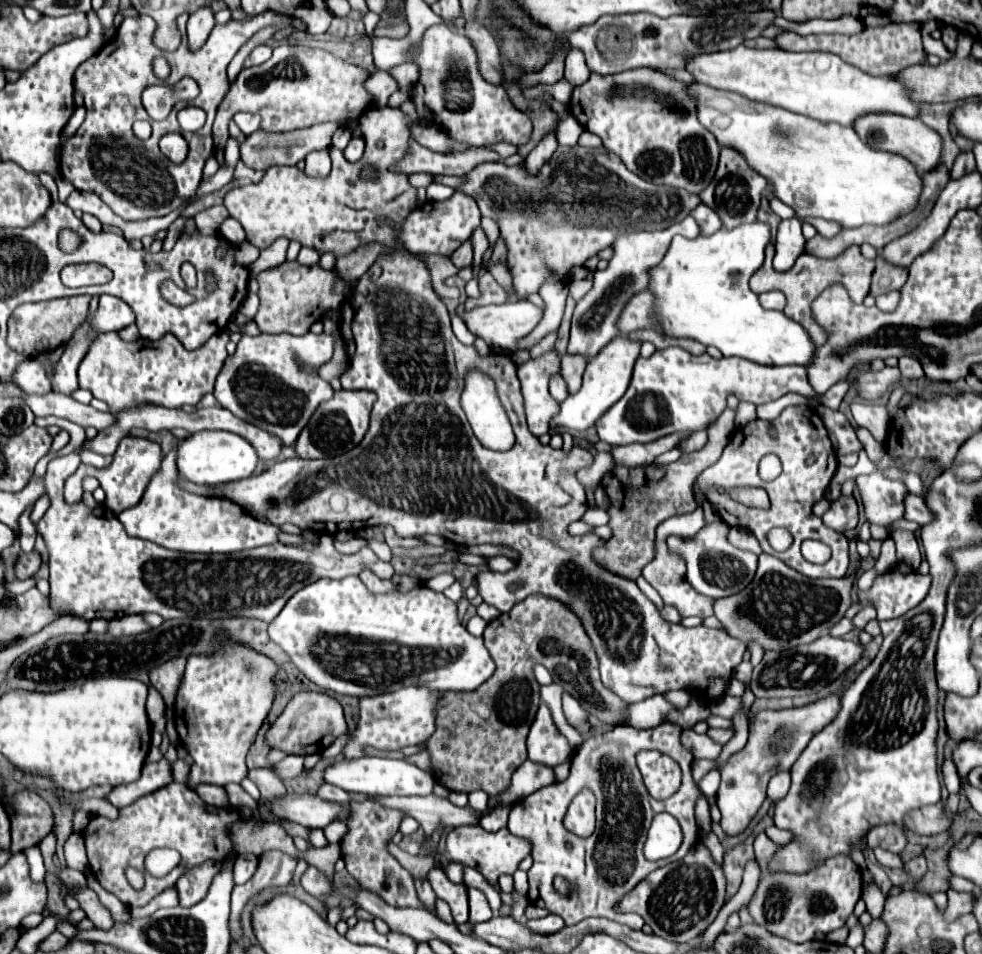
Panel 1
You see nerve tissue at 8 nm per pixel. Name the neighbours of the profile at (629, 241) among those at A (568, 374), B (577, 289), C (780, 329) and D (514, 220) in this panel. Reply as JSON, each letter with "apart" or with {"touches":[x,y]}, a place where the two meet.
{"A":{"touches":[577,355]},"B":{"touches":[587,292]},"C":{"touches":[665,254]},"D":{"touches":[649,230]}}

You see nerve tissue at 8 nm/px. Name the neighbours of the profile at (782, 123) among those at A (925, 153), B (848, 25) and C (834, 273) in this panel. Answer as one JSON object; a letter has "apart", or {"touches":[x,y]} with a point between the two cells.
{"A":{"touches":[884,151]},"B":"apart","C":{"touches":[774,255]}}

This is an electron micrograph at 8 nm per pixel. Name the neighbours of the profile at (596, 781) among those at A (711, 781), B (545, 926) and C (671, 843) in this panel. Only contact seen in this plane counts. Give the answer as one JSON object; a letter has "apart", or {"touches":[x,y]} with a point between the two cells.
{"A":{"touches":[700,787]},"B":{"touches":[560,916]},"C":{"touches":[649,828]}}

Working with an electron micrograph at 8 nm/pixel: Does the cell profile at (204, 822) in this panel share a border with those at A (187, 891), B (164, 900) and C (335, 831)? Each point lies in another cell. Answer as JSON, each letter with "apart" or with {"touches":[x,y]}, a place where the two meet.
{"A":{"touches":[197,865]},"B":{"touches":[152,897]},"C":"apart"}

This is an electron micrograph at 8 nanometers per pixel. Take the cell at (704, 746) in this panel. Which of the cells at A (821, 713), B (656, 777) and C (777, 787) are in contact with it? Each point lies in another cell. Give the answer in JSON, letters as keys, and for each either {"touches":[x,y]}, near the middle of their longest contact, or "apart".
{"A":{"touches":[705,758]},"B":"apart","C":"apart"}

